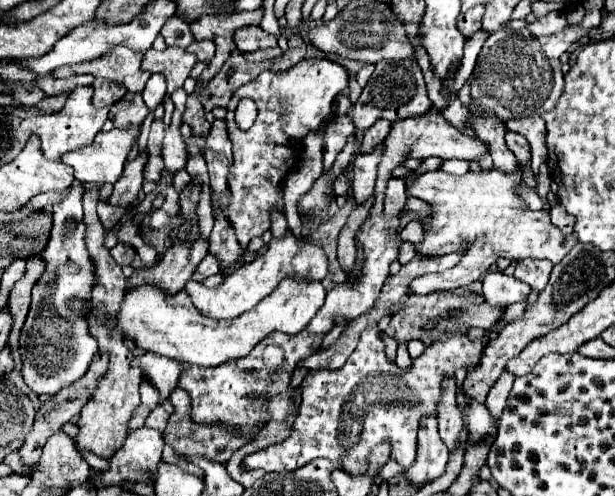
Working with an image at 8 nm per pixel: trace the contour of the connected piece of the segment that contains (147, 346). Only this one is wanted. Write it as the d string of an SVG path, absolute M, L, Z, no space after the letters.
M290 276L284 278L272 290L272 294L268 294L258 306L240 314L234 320L206 318L192 304L190 296L184 290L178 294L166 294L162 290L156 290L156 286L138 286L126 290L122 300L122 310L118 312L118 316L110 316L106 312L106 306L102 304L94 306L92 300L72 298L68 306L70 310L74 310L74 314L86 320L94 318L98 324L122 332L126 338L132 338L144 350L196 366L218 366L222 362L246 356L264 336L268 336L274 330L286 334L296 334L304 330L318 312L318 308L324 304L324 298L326 290L322 282L296 280L294 276Z

